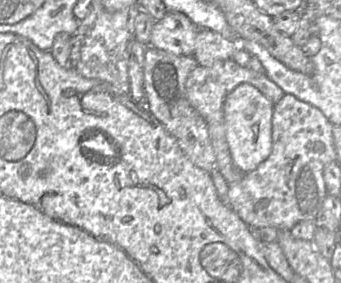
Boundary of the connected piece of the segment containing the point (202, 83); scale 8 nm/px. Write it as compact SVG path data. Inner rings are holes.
M234 60L216 61L209 66L198 65L189 75L186 81L186 96L191 106L205 120L212 147L217 160L217 169L228 184L241 180L243 172L239 171L233 161L226 138L224 121L224 102L226 97L240 84L248 83L256 87L269 98L273 104L277 104L285 95L284 91L270 80L265 73L258 73L238 65Z

